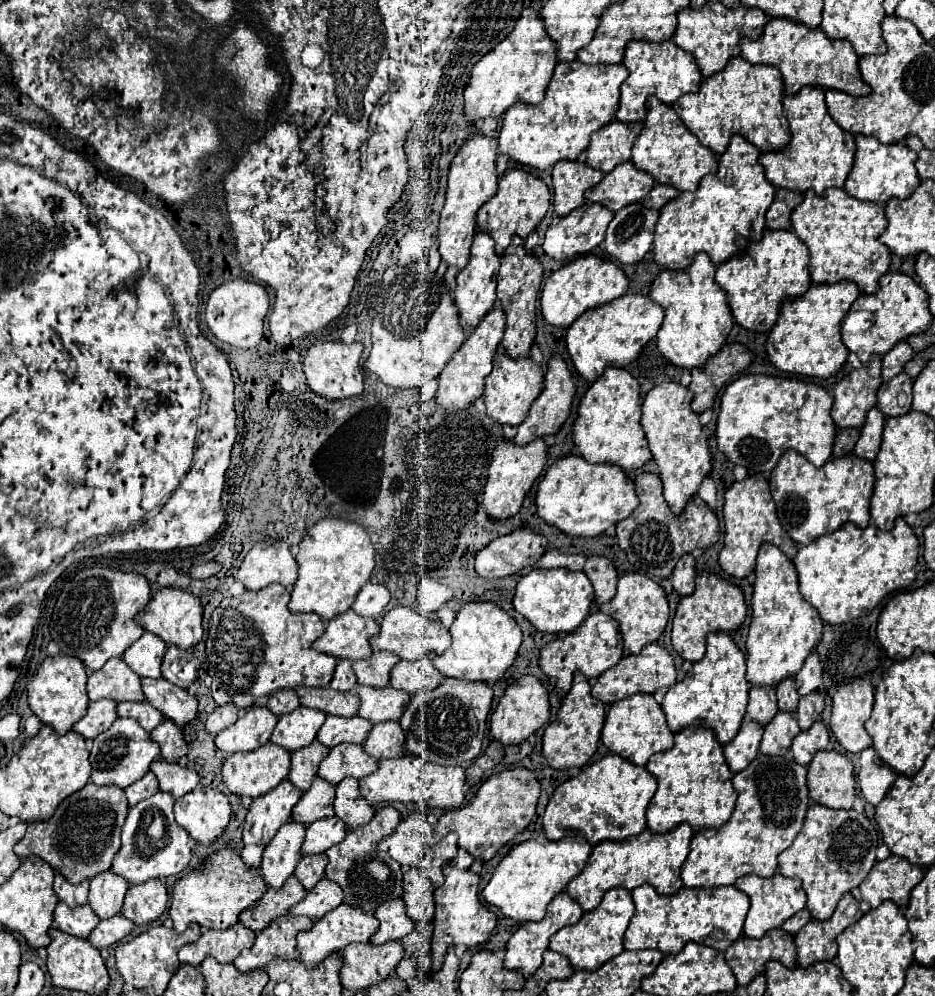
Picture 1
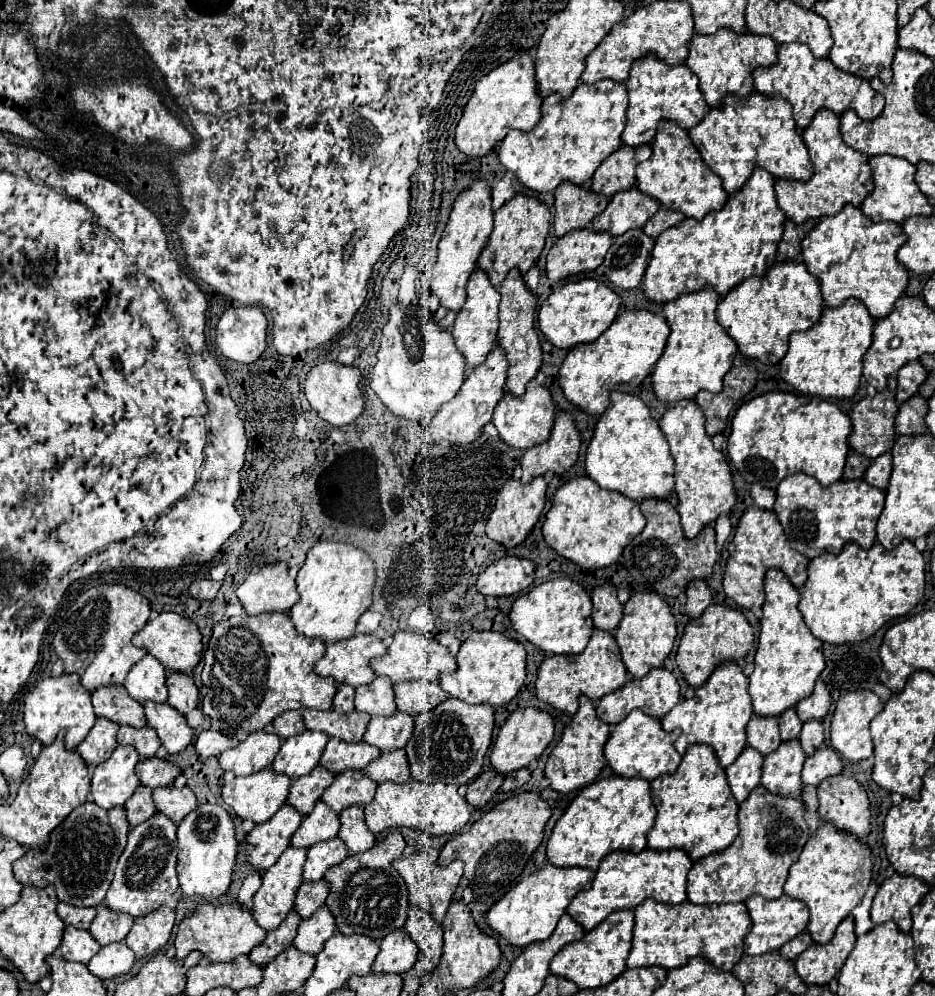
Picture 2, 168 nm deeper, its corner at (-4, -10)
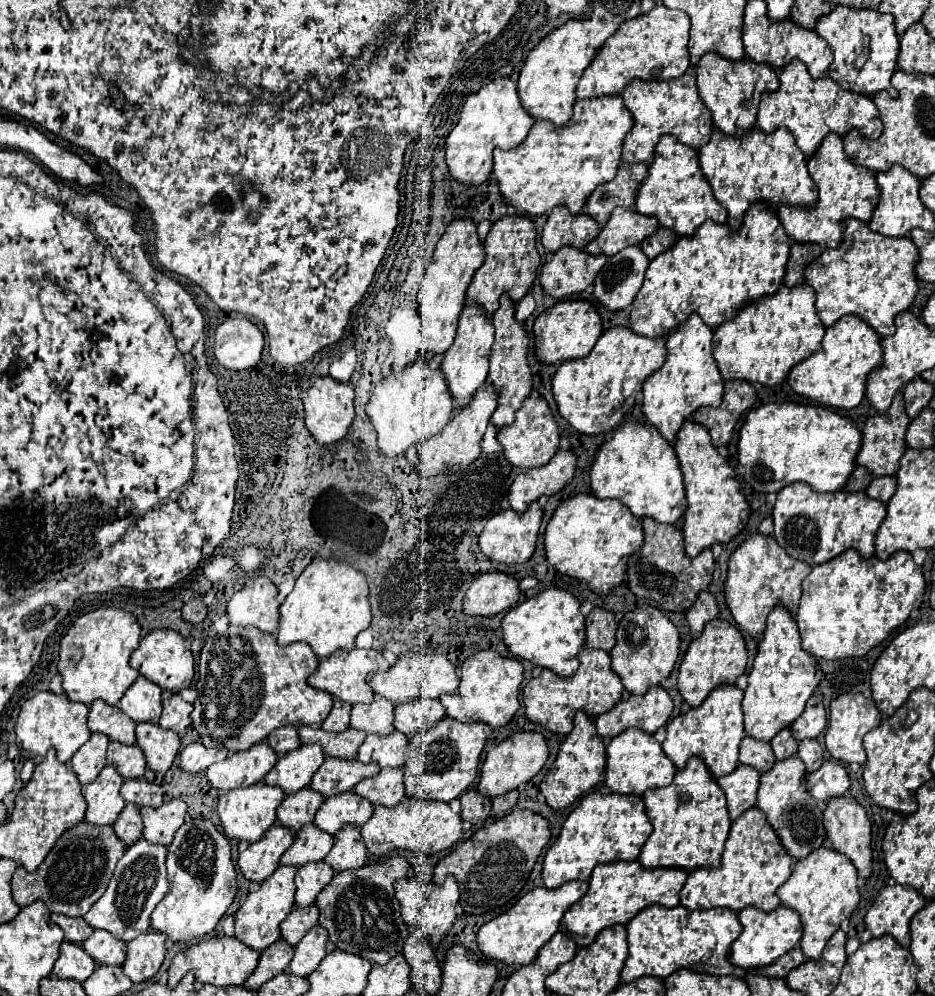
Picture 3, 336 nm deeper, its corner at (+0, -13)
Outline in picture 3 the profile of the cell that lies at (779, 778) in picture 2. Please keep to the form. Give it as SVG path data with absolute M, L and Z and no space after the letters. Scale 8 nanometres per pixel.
M792 756L784 762L776 762L768 774L762 774L760 788L758 788L758 802L756 806L766 814L766 822L772 826L772 830L778 834L784 850L794 858L806 858L810 852L818 850L826 840L826 830L822 822L824 806L814 800L806 786L804 786L806 770L804 764L798 760L798 756Z

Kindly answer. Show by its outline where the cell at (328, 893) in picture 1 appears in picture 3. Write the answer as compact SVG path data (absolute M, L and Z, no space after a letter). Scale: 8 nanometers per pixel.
M314 926L308 930L308 934L296 944L294 958L290 962L290 972L300 978L308 978L318 964L324 960L328 952L328 934L320 930L320 926Z

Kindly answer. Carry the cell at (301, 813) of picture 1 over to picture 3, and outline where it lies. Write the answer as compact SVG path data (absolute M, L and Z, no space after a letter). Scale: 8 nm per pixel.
M316 824L304 826L300 834L296 834L294 844L282 854L280 864L300 868L308 862L320 862L332 848L334 838L328 838L328 834L320 832Z

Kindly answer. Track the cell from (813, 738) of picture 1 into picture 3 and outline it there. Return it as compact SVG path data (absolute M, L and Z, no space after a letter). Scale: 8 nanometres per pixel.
M826 760L816 774L806 776L806 790L820 802L828 802L832 798L846 796L850 790L850 778L846 768L838 762Z

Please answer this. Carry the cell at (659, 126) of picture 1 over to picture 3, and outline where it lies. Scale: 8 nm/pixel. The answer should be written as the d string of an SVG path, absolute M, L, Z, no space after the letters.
M672 136L660 138L656 146L656 156L652 166L648 168L648 178L642 182L642 188L636 198L636 212L644 216L658 218L660 226L674 230L678 236L694 236L696 228L706 220L726 222L726 210L712 198L712 188L704 178L698 152L690 146L684 146Z

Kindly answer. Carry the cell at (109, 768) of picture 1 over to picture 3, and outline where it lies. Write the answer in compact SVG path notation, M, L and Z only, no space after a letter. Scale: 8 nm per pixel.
M104 766L98 778L82 788L84 800L88 804L86 808L86 822L94 826L114 824L118 814L124 808L124 800L120 798L120 786L122 786L120 774L112 770L112 766Z

